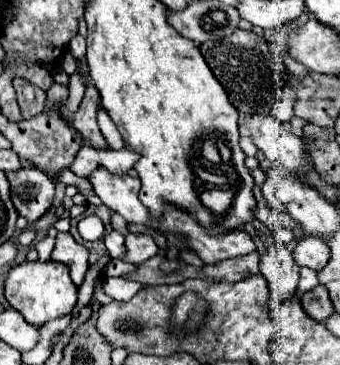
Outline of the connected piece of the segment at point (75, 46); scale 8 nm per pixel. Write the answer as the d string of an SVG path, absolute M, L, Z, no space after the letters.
M82 35L72 37L72 41L68 43L68 49L70 49L70 53L72 53L76 59L84 57L84 55L86 55L86 41L84 41L84 37L82 37Z

